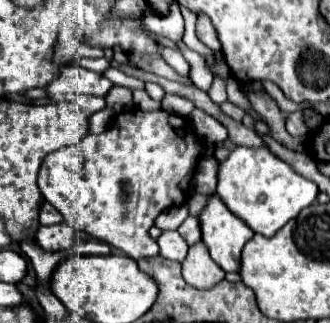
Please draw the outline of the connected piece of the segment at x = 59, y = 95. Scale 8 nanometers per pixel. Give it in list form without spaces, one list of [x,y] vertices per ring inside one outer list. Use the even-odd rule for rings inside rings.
[[[66,64],[62,68],[60,78],[56,78],[50,86],[46,86],[48,96],[54,102],[70,102],[78,94],[92,94],[92,96],[106,96],[112,88],[112,82],[106,80],[102,74],[90,72],[80,64]]]

